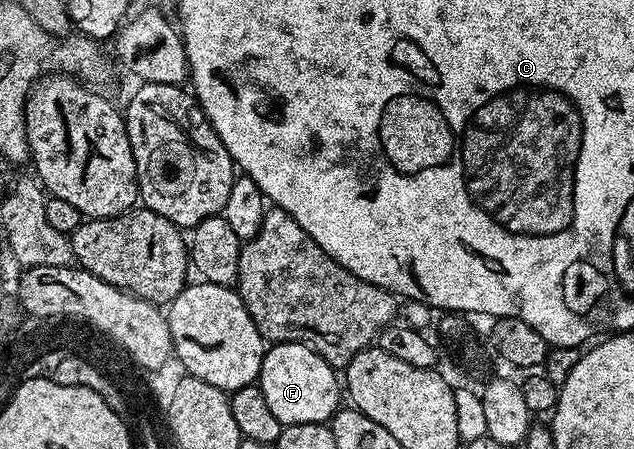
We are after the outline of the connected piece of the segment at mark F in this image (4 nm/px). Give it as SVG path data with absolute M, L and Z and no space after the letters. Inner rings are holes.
M277 342L261 358L259 387L263 390L263 398L267 398L267 406L271 406L271 414L275 414L275 418L279 418L281 425L324 424L337 411L343 400L343 388L339 383L338 373L336 376L333 372L336 372L334 365L328 364L308 344Z

